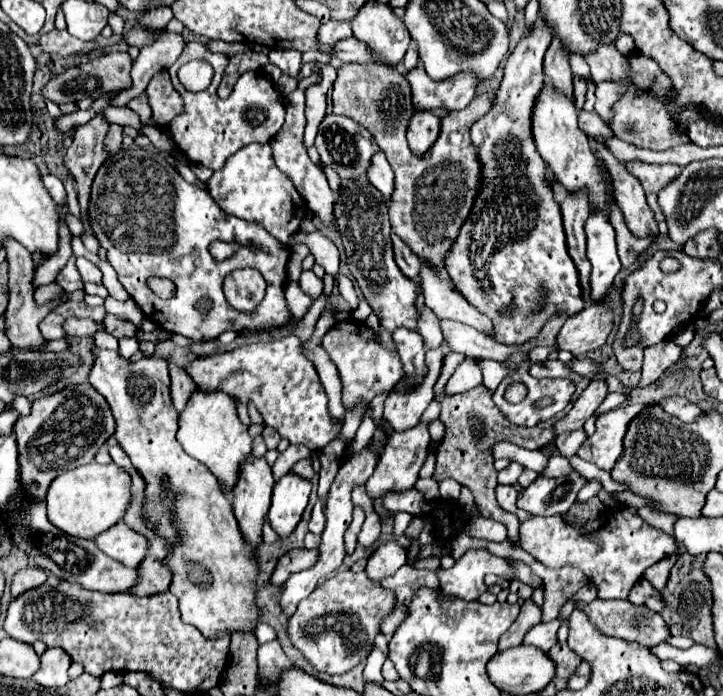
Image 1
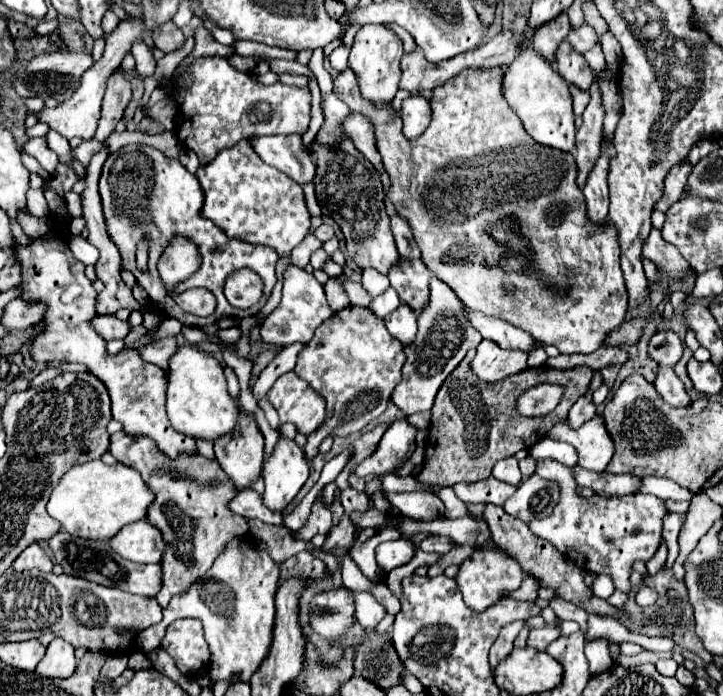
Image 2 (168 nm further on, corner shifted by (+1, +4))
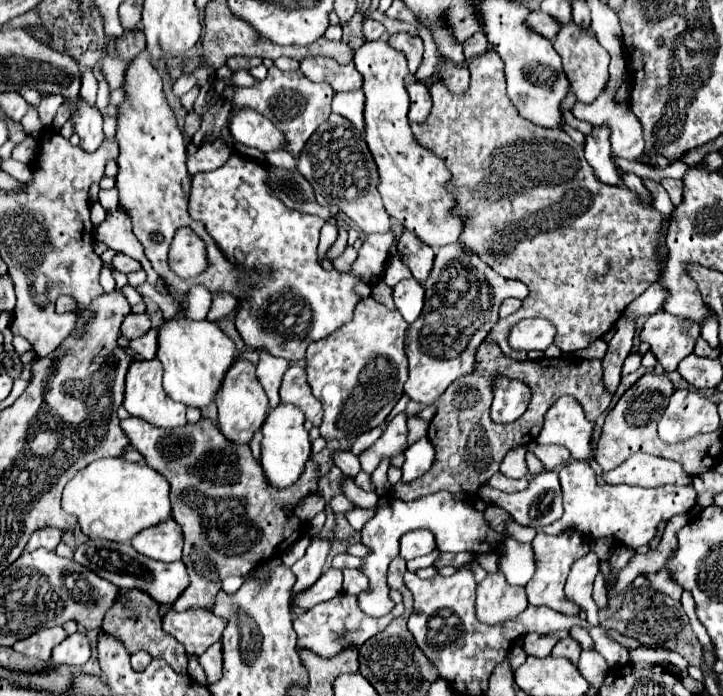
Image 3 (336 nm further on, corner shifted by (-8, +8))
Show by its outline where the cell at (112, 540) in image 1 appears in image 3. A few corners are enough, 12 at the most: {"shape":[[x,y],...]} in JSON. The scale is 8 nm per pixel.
{"shape":[[168,517],[142,529],[132,547],[156,561],[178,561],[182,529]]}

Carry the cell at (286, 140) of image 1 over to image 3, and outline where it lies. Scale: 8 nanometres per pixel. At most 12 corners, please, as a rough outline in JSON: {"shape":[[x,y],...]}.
{"shape":[[238,109],[232,137],[262,153],[286,147],[264,115]]}

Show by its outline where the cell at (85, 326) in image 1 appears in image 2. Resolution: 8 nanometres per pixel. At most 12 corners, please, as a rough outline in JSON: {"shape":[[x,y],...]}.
{"shape":[[97,315],[91,325],[105,341],[125,339],[129,321]]}

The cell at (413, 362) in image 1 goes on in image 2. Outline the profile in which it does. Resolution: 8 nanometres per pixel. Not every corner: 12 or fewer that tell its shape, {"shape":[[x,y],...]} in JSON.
{"shape":[[403,303],[385,325],[409,345],[417,333],[417,315]]}

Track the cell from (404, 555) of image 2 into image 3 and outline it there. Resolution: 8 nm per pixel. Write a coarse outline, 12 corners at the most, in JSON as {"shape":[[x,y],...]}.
{"shape":[[428,529],[400,539],[400,557],[428,555],[436,543]]}

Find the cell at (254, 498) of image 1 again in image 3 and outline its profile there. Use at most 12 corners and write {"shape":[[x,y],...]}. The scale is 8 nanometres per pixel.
{"shape":[[236,359],[216,399],[218,427],[250,445],[270,409],[254,363]]}

